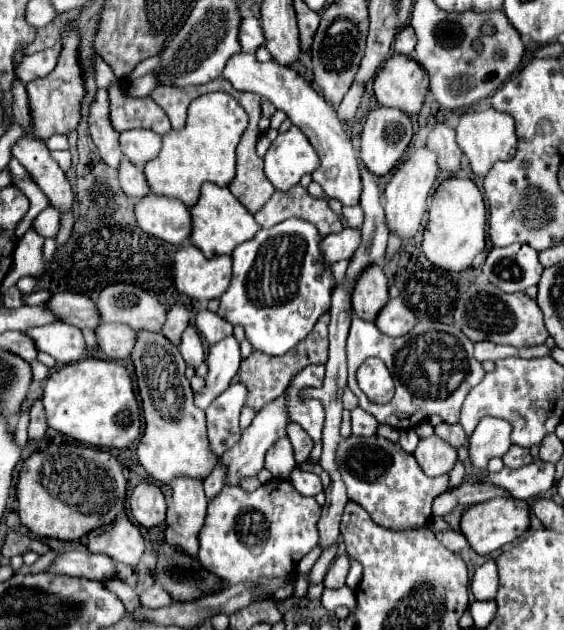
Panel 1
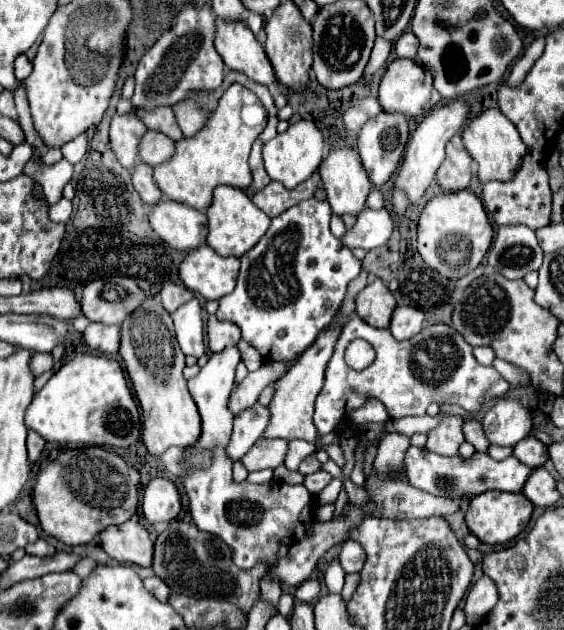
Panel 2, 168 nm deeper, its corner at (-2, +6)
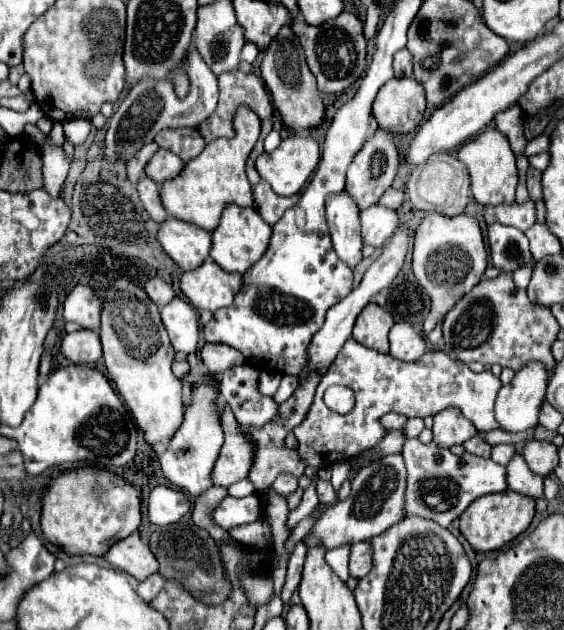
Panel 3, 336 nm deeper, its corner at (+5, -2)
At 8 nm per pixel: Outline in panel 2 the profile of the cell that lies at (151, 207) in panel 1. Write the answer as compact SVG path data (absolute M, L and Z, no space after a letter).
M163 200L151 208L151 228L175 250L191 252L205 244L207 214L191 206Z

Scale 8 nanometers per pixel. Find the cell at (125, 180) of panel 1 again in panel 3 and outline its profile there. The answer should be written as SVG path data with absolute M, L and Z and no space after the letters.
M148 176L140 178L138 182L138 196L140 196L140 202L144 206L144 210L148 210L150 218L156 220L156 222L164 222L168 218L162 202L160 202L160 196L158 196L158 184L152 182Z

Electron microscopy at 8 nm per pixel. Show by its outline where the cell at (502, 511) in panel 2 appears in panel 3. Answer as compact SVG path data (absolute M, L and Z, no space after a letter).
M512 490L500 492L500 494L488 494L480 496L476 502L472 502L464 514L460 514L460 532L470 542L470 546L476 552L492 552L502 548L504 544L512 542L516 536L520 536L532 522L534 516L534 500L524 498L522 494L516 494Z

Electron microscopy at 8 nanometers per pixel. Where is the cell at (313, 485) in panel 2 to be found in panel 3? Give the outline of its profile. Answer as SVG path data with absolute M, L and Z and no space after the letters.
M318 480L316 482L316 494L320 498L322 504L334 504L336 502L336 494L334 494L334 488L330 482L326 480Z

